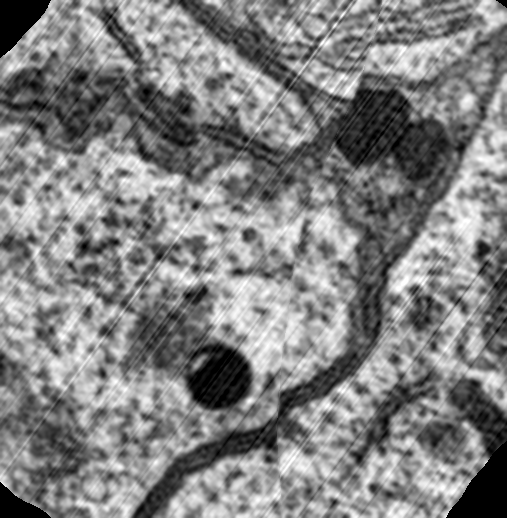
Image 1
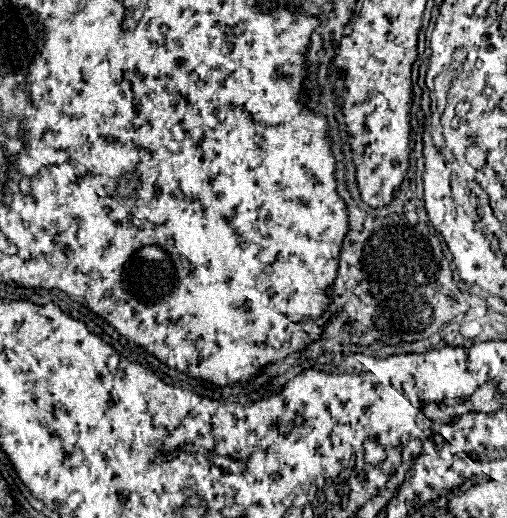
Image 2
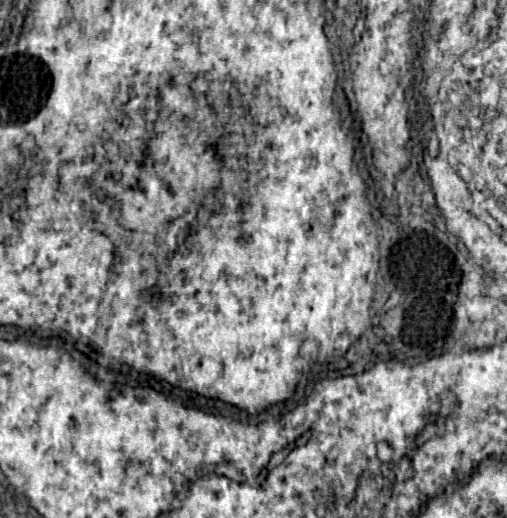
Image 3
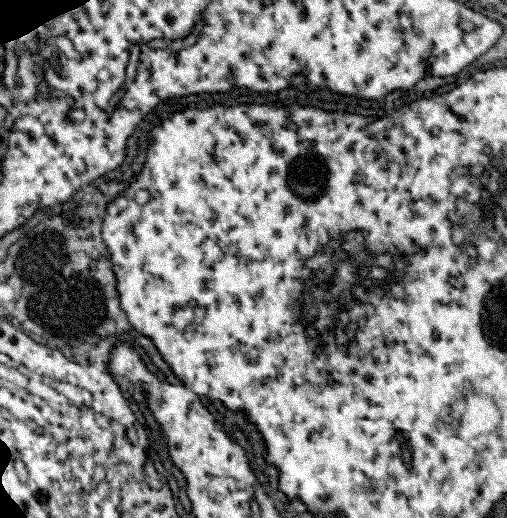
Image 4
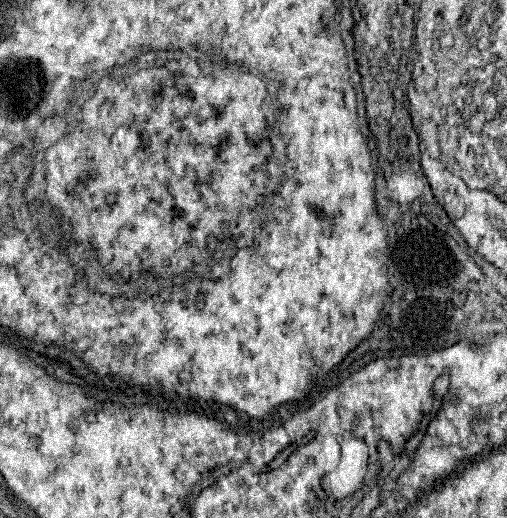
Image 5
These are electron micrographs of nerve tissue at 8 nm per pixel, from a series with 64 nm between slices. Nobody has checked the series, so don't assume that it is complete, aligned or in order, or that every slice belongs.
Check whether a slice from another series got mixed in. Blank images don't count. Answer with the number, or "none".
none

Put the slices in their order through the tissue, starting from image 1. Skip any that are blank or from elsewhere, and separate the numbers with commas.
1, 2, 4, 3, 5

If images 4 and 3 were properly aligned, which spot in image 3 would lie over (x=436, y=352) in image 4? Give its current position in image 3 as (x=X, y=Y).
(x=101, y=83)

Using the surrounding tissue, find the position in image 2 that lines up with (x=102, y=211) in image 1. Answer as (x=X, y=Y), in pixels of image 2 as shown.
(x=205, y=72)

